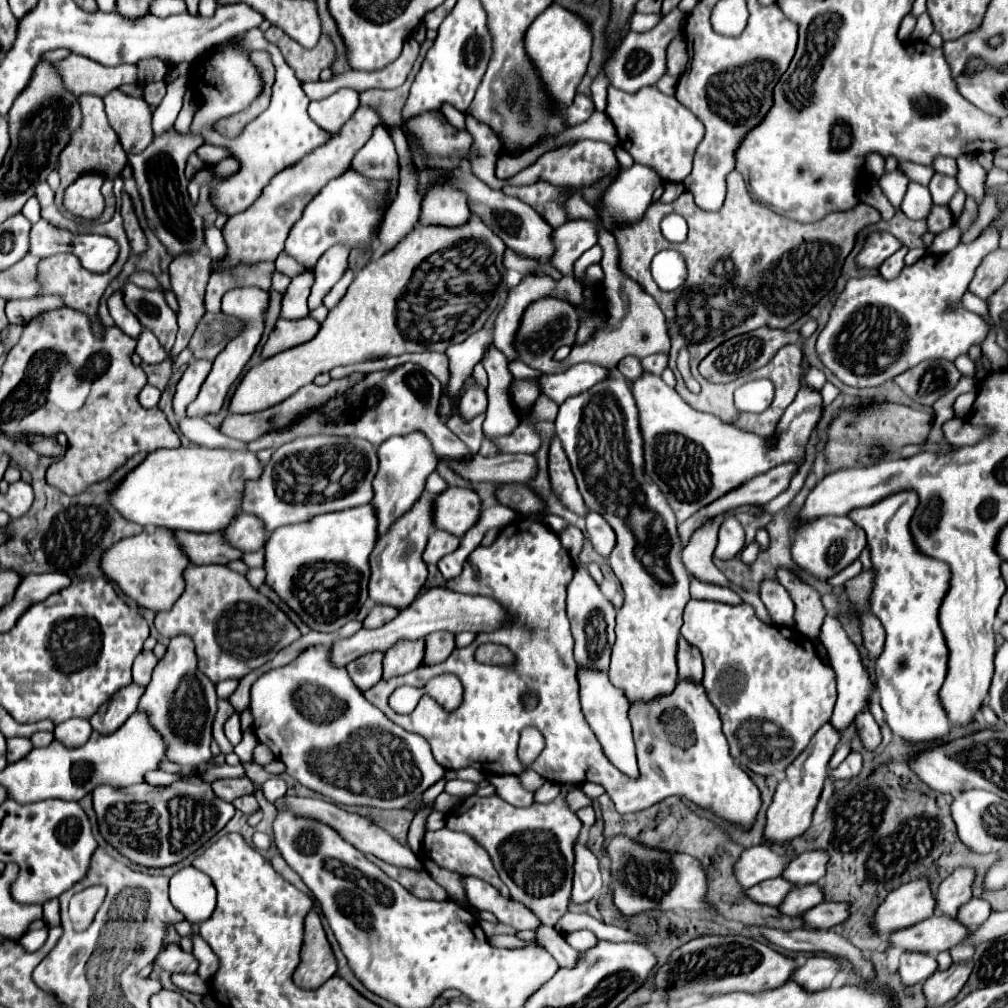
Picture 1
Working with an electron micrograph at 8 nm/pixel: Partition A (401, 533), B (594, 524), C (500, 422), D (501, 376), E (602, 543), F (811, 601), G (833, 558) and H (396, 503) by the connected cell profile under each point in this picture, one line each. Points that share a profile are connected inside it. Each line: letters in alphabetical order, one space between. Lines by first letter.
A
B E
C D
F
G
H

